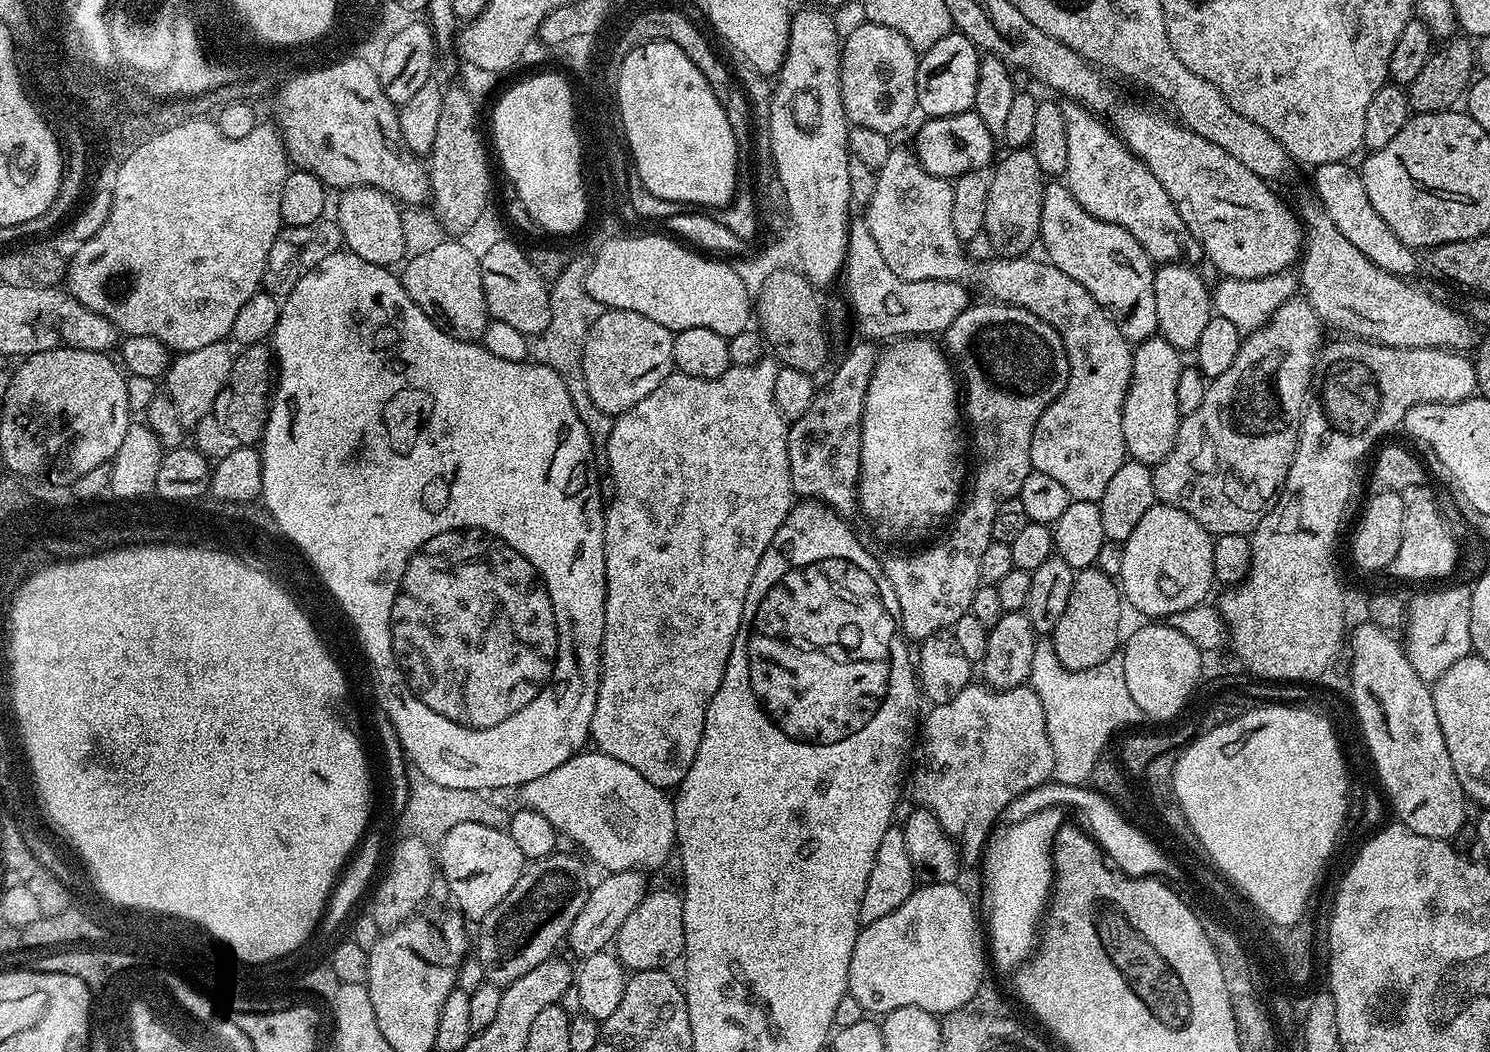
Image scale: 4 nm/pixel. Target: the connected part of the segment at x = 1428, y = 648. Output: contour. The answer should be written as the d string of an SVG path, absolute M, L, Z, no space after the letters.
M1440 588L1437 592L1424 592L1410 600L1410 611L1407 613L1406 631L1408 641L1403 641L1404 651L1417 671L1418 678L1435 682L1462 658L1471 653L1470 638L1470 602L1472 589Z

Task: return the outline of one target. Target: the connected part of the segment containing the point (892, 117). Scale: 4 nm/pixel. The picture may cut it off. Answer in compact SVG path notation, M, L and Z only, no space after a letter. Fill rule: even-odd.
M865 23L854 30L854 34L843 37L840 50L840 89L842 90L842 106L848 115L849 125L857 128L866 128L868 130L878 130L878 134L886 134L889 138L895 137L895 132L900 132L912 120L912 115L917 115L916 107L916 79L918 78L918 53L898 34L898 30L890 30L890 26L878 26L877 24Z

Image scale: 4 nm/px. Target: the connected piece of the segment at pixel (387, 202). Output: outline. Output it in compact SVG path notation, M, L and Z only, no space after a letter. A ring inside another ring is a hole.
M345 188L339 196L336 224L344 239L343 247L371 264L399 265L406 256L401 205L377 188Z

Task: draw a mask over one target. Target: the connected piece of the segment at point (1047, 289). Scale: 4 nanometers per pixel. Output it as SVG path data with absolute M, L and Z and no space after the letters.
M894 146L890 150L890 158L877 171L874 198L866 205L863 223L868 225L870 234L874 234L874 242L878 242L878 250L882 258L886 258L886 266L898 274L898 278L907 280L953 280L973 289L984 288L985 297L1001 304L1012 304L1022 310L1030 310L1042 322L1054 326L1054 330L1062 338L1062 346L1068 359L1069 378L1062 394L1038 418L1038 426L1034 426L1034 438L1030 442L1030 458L1035 471L1055 478L1072 495L1073 500L1095 500L1097 502L1106 494L1106 485L1113 480L1114 474L1122 470L1128 451L1122 438L1122 406L1130 386L1132 377L1133 345L1124 337L1122 330L1108 315L1108 312L1092 295L1070 274L1062 274L1043 259L1031 260L1031 255L993 258L991 260L972 260L965 251L965 245L954 234L954 222L950 222L952 209L953 185L940 176L930 174L920 164L911 147Z

